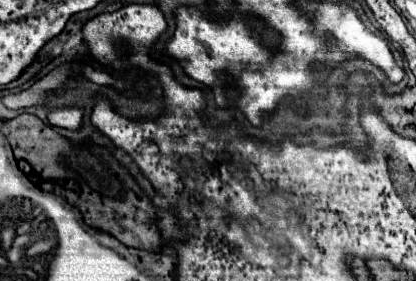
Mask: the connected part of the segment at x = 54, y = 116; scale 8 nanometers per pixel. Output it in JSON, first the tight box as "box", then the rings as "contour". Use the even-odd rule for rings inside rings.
{"box":[47,105,83,131],"contour":[[[83,105],[53,109],[53,111],[49,111],[47,121],[49,121],[49,125],[55,125],[55,127],[79,131],[81,125],[83,125]]]}

